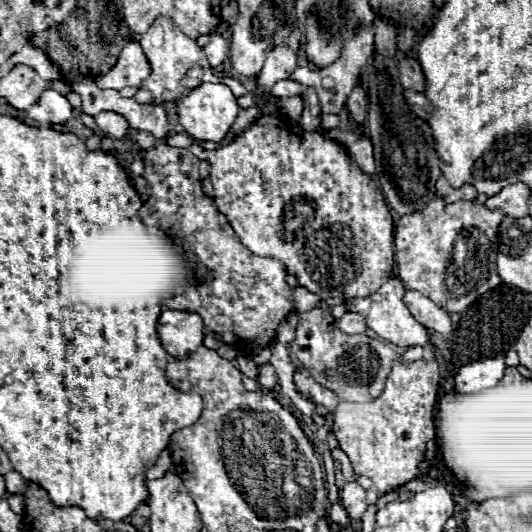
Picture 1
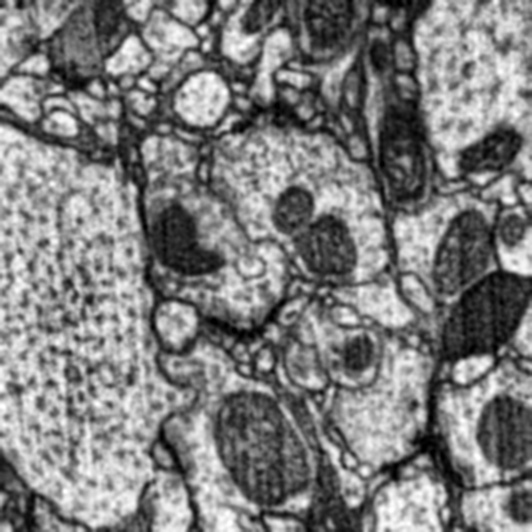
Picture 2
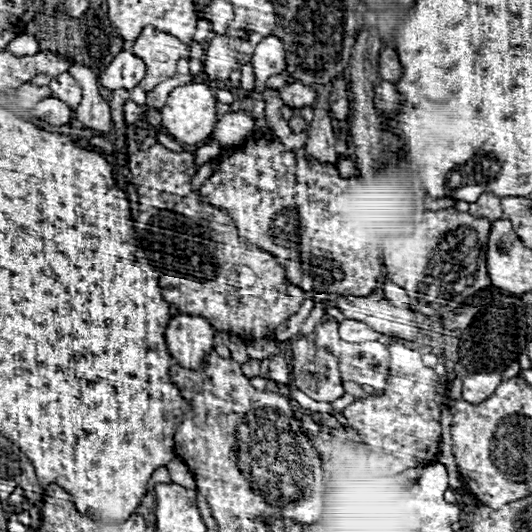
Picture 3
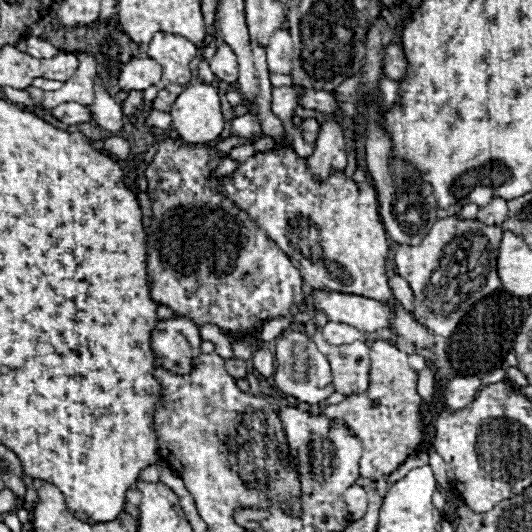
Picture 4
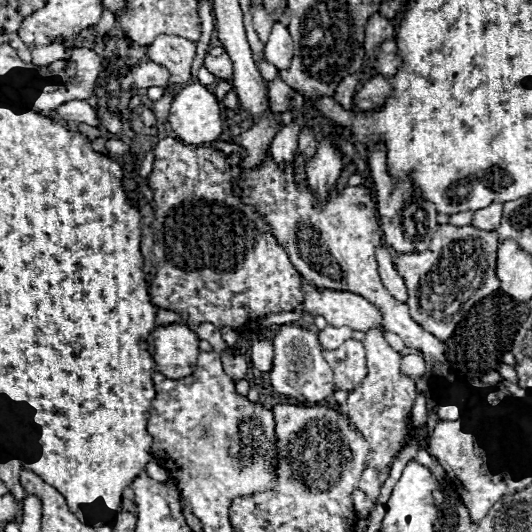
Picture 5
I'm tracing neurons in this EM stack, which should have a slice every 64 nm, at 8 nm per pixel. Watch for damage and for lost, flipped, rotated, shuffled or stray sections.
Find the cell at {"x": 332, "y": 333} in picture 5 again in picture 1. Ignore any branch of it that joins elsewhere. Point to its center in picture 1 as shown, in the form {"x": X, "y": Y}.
{"x": 353, "y": 323}

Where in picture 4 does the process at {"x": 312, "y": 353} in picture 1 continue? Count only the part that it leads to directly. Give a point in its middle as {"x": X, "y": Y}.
{"x": 350, "y": 366}

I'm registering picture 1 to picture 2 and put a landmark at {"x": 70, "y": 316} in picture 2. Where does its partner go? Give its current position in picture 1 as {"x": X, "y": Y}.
{"x": 67, "y": 303}

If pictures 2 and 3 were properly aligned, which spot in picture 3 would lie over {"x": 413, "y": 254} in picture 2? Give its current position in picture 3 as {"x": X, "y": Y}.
{"x": 404, "y": 266}

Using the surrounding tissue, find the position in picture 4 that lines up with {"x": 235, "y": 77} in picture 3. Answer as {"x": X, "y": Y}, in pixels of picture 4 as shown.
{"x": 247, "y": 78}

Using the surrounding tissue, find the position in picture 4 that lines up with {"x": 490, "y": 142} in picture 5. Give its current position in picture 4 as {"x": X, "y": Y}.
{"x": 490, "y": 142}

